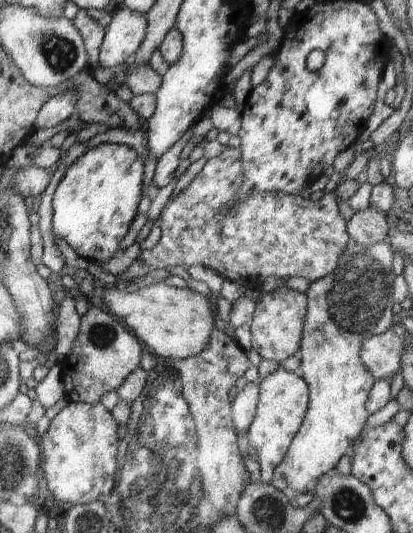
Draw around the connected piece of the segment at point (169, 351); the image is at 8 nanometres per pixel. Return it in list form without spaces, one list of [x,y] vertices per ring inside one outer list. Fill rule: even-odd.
[[[164,281],[139,288],[138,292],[129,293],[114,287],[104,287],[103,299],[109,305],[109,311],[141,341],[141,344],[155,356],[162,358],[175,358],[182,360],[199,355],[208,347],[210,337],[215,330],[217,309],[211,307],[212,298],[192,290],[188,286],[182,288],[170,287]]]

